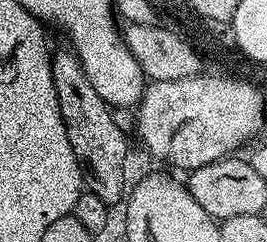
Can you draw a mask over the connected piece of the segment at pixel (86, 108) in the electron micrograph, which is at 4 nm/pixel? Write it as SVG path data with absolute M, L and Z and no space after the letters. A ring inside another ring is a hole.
M74 49L55 50L51 56L51 71L53 72L53 88L57 92L57 104L61 108L61 116L65 120L65 132L69 132L69 144L73 144L75 154L79 157L79 161L86 173L89 175L89 182L93 185L93 193L101 196L101 200L105 200L108 204L115 202L122 203L125 198L127 186L127 140L128 135L123 133L121 128L116 125L111 115L112 107L97 92L97 88L93 88L93 84L89 82L89 76L85 72L85 68L81 64L79 55Z

